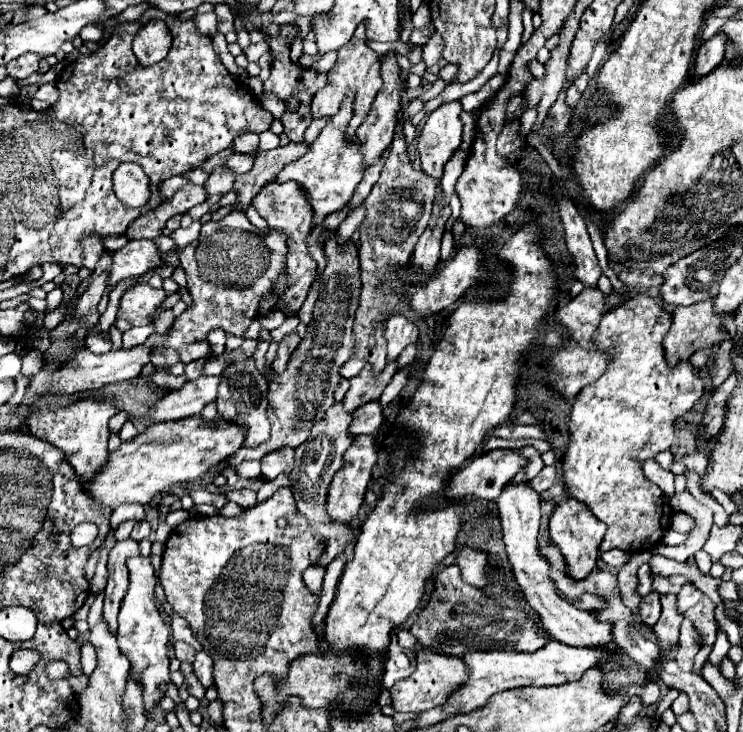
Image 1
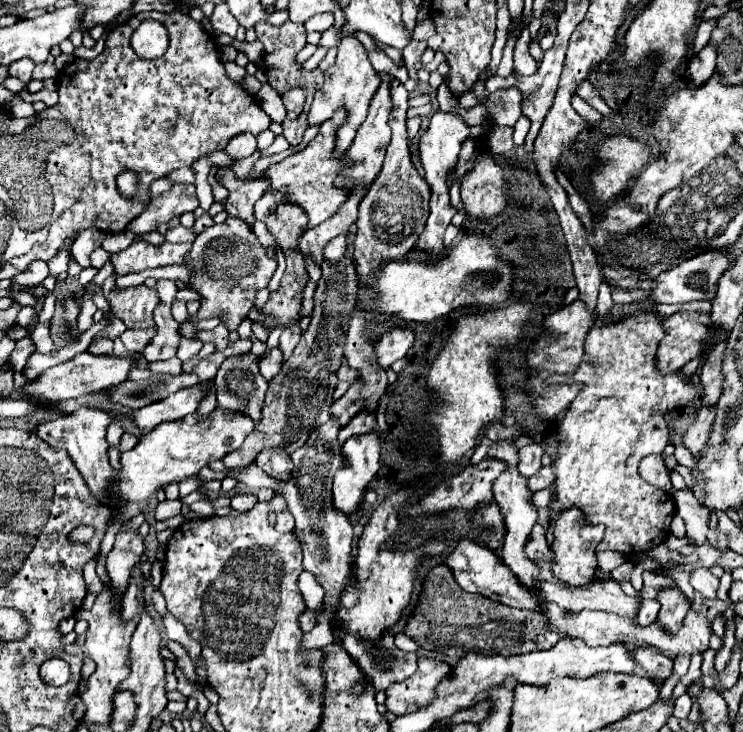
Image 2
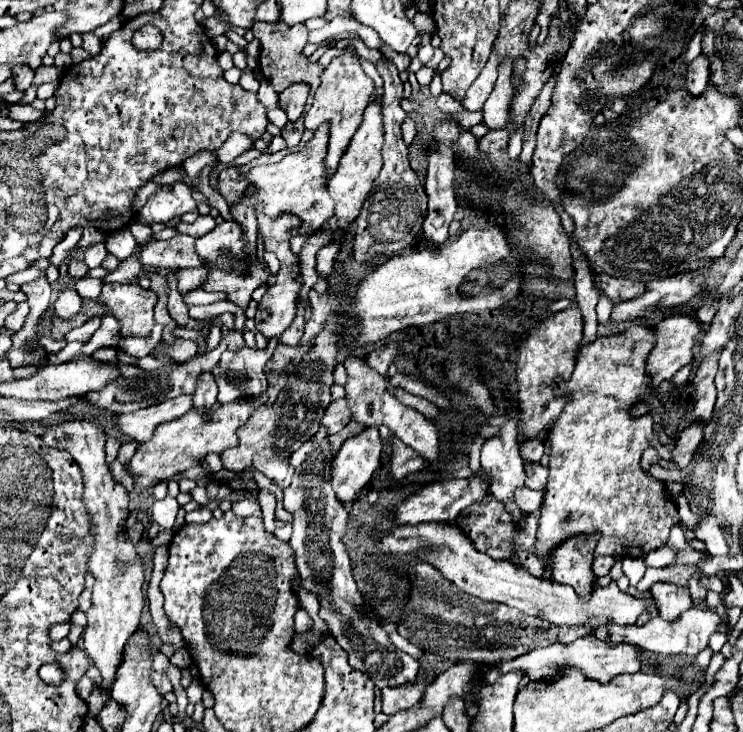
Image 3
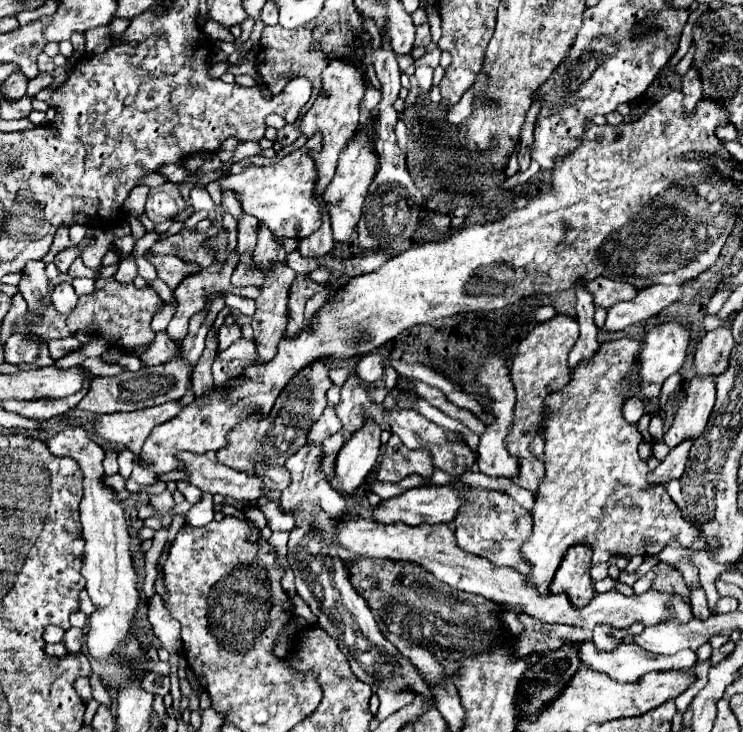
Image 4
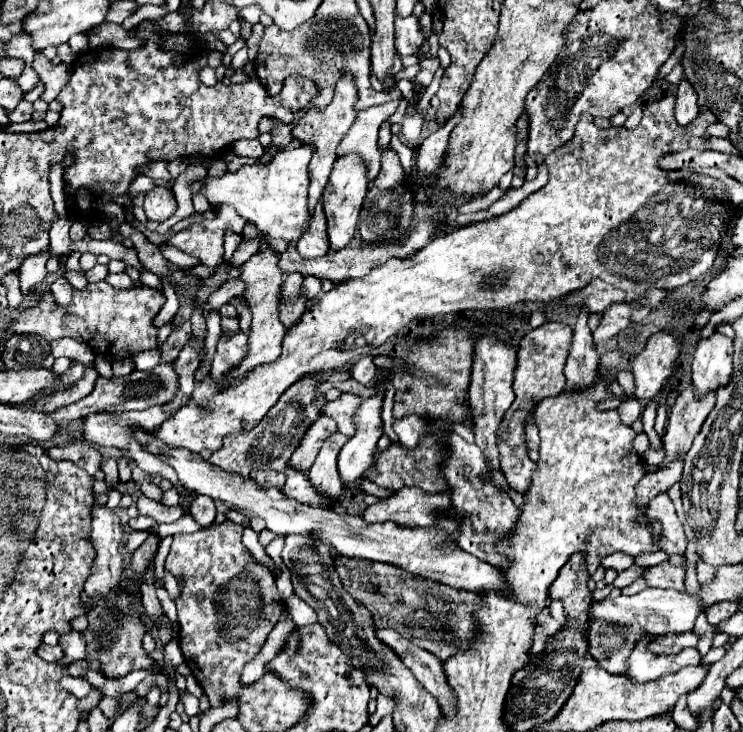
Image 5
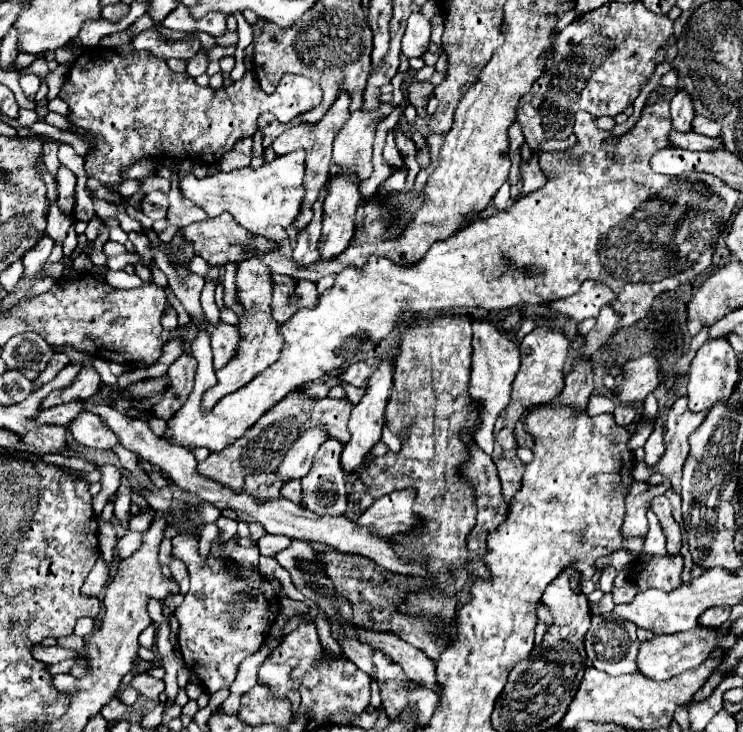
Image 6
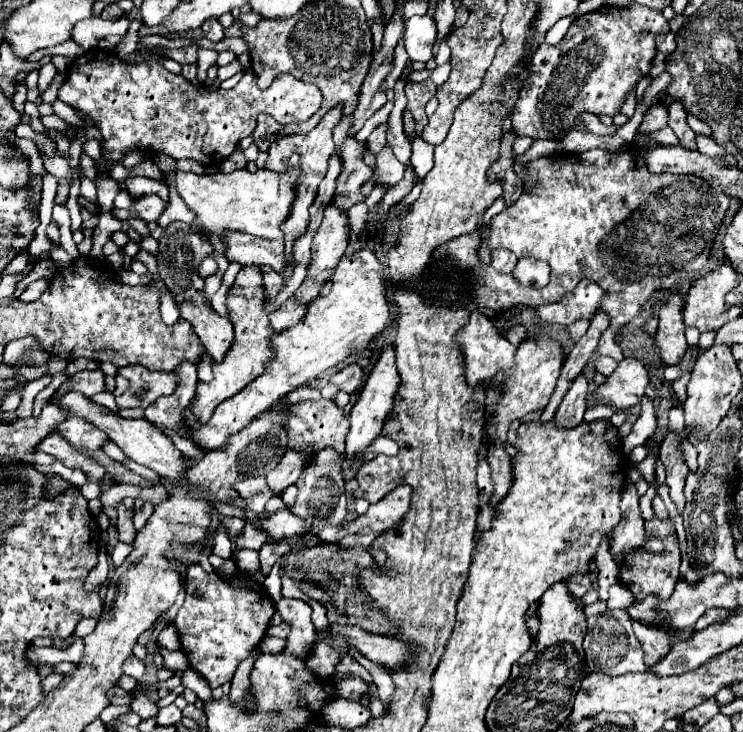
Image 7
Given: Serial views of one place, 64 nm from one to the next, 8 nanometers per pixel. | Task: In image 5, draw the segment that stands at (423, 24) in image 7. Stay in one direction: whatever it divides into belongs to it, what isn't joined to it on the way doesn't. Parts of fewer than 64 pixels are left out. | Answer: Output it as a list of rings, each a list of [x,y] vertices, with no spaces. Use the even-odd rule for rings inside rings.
[[[398,16],[394,20],[394,34],[396,34],[396,52],[400,56],[416,54],[418,48],[424,44],[424,36],[418,32],[418,18],[416,16]]]

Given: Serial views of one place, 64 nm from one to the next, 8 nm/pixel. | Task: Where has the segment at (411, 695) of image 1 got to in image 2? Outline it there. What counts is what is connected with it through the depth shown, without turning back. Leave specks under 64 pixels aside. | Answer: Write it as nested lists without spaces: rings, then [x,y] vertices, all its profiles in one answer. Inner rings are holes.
[[[418,658],[418,672],[412,678],[392,684],[386,690],[386,708],[398,716],[404,712],[416,712],[424,704],[432,702],[436,694],[436,684],[444,680],[452,672],[452,666],[446,662],[438,662],[434,658]]]

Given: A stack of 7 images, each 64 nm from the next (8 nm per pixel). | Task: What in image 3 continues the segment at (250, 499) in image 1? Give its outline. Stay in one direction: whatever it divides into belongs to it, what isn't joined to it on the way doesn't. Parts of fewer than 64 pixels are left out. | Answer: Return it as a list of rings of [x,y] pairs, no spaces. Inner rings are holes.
[[[248,496],[244,500],[238,500],[238,502],[232,502],[232,510],[238,514],[238,516],[260,516],[260,504],[256,500],[256,496]]]

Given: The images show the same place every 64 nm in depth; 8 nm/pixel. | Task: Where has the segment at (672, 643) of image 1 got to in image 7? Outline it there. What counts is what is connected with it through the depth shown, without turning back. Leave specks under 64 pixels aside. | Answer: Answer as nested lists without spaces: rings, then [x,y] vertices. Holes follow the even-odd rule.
[[[650,520],[646,522],[646,534],[656,534],[658,538],[662,538],[664,542],[664,552],[662,554],[650,554],[650,552],[644,552],[644,550],[636,550],[634,554],[628,556],[624,568],[622,568],[622,576],[620,576],[620,582],[624,586],[628,586],[636,600],[644,598],[646,594],[660,594],[660,598],[666,598],[668,594],[674,592],[674,586],[680,578],[680,550],[678,550],[678,542],[676,542],[676,532],[674,532],[674,524],[670,520]]]

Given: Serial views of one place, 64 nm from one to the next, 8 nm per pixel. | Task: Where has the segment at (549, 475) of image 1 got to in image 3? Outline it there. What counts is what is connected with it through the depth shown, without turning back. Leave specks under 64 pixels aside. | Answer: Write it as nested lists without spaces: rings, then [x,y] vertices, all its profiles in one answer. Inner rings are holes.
[[[536,464],[526,466],[526,488],[530,490],[544,490],[548,484],[548,468]]]

